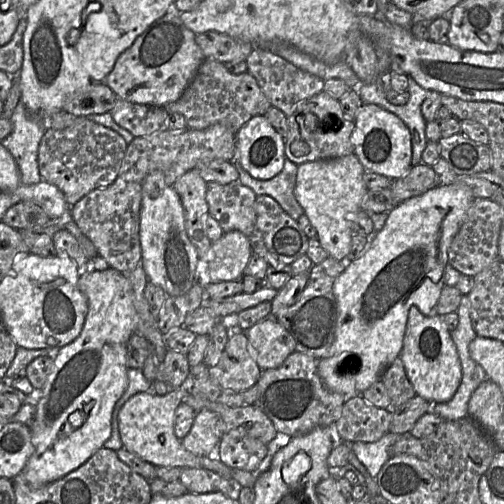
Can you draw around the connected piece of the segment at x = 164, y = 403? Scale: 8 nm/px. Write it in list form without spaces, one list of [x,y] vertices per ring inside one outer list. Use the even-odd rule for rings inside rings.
[[[177,388],[165,395],[141,392],[129,398],[118,413],[118,429],[122,448],[156,467],[199,468],[214,471],[227,479],[235,491],[240,492],[242,486],[232,479],[231,467],[220,460],[210,459],[208,456],[196,456],[188,452],[183,448],[181,440],[176,437],[174,432],[175,411],[188,394],[184,389]]]

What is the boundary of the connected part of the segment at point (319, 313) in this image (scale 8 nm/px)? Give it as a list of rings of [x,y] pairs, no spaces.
[[[330,257],[319,264],[313,264],[308,271],[306,287],[298,301],[290,306],[286,313],[275,318],[293,339],[295,352],[306,354],[317,360],[329,355],[335,340],[338,321],[338,305],[333,294],[333,286],[346,265],[345,259],[338,261]]]

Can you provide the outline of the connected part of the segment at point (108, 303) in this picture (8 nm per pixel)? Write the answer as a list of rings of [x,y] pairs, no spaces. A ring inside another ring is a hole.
[[[111,267],[101,271],[86,271],[78,279],[78,287],[87,300],[83,327],[79,335],[61,347],[53,358],[53,368],[41,389],[36,416],[31,426],[34,451],[22,474],[33,487],[41,487],[66,476],[103,448],[111,436],[114,406],[128,384],[126,342],[133,333],[138,332],[139,318],[126,274]]]

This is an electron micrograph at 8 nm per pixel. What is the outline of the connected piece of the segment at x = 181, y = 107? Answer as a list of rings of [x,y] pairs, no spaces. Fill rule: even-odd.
[[[205,58],[181,97],[165,108],[168,112],[182,114],[190,129],[202,130],[214,124],[222,124],[236,135],[247,121],[254,116],[265,115],[271,106],[249,72],[233,74],[226,69],[223,62]]]

